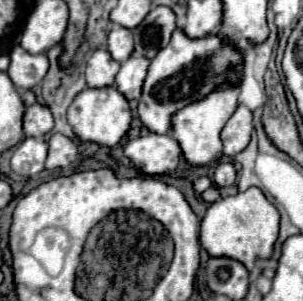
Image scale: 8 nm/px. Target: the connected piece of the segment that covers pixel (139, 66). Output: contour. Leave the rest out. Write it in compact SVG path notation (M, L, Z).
M129 57L121 63L119 75L115 77L115 87L121 91L129 101L141 97L141 87L147 75L149 59L147 57Z

